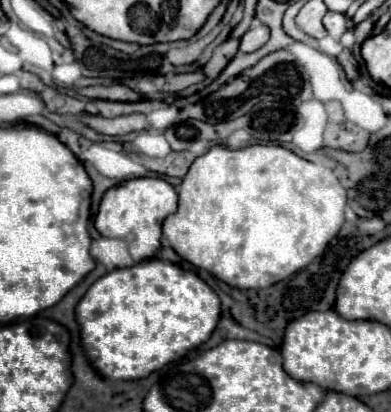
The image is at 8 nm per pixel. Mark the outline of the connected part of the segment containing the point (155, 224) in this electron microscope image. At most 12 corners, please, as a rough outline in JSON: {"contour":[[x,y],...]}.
{"contour":[[159,177],[111,187],[95,229],[133,235],[133,261],[161,247],[161,223],[177,211],[177,193]]}

